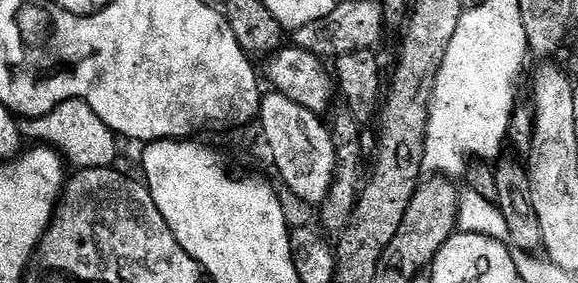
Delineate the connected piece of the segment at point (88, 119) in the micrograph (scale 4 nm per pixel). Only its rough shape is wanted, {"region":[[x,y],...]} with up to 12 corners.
{"region":[[81,100],[30,119],[68,167],[116,165],[117,135]]}

